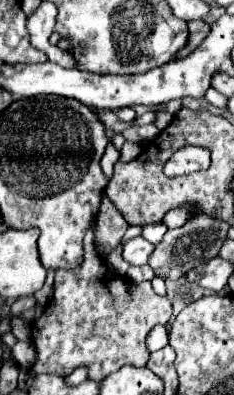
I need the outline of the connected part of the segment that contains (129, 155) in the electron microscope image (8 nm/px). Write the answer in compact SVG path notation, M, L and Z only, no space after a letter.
M125 141L123 149L121 149L121 157L119 157L119 161L121 161L121 163L129 163L131 159L137 159L141 151L143 151L141 145L137 145L137 143L127 143L127 141Z

